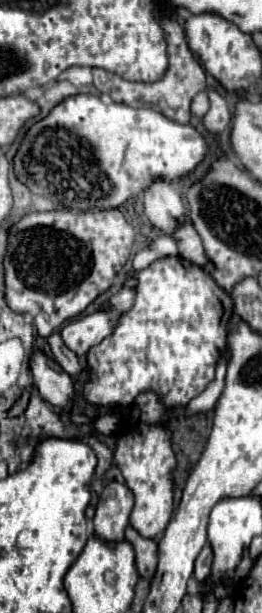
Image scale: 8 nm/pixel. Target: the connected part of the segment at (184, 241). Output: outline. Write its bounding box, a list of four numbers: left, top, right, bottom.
[174,223,210,267]

